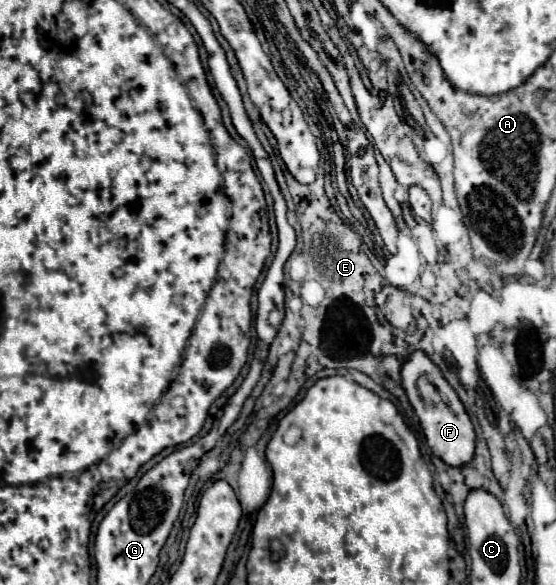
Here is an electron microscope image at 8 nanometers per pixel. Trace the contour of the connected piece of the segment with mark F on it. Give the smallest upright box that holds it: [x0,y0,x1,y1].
[401,351,475,467]

